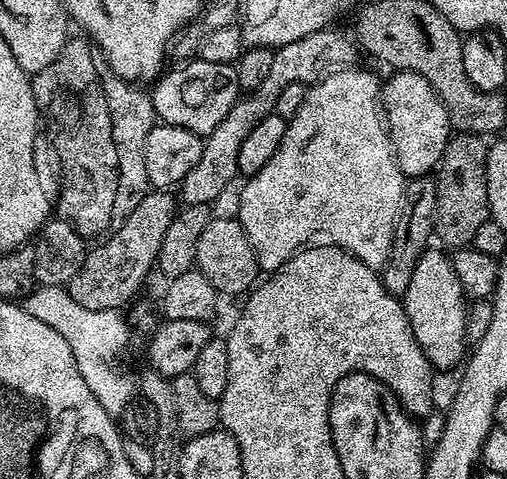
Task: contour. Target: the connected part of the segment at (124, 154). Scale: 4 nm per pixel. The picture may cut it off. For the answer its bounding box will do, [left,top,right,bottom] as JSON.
[99,62,157,222]

